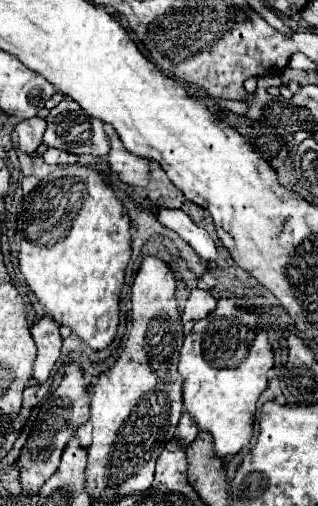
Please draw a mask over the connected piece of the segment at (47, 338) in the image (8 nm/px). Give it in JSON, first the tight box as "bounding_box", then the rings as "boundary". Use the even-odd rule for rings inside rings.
{"bounding_box":[30,316,62,382],"boundary":[[[42,316],[38,322],[34,322],[30,332],[38,346],[38,358],[34,364],[34,382],[46,382],[50,370],[54,368],[60,356],[62,336],[58,332],[58,324],[50,320],[50,316]]]}

